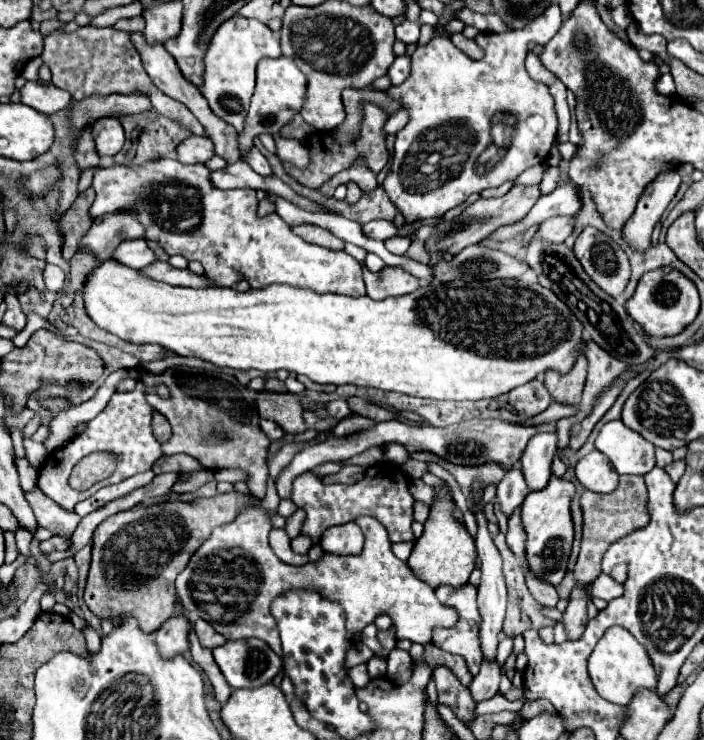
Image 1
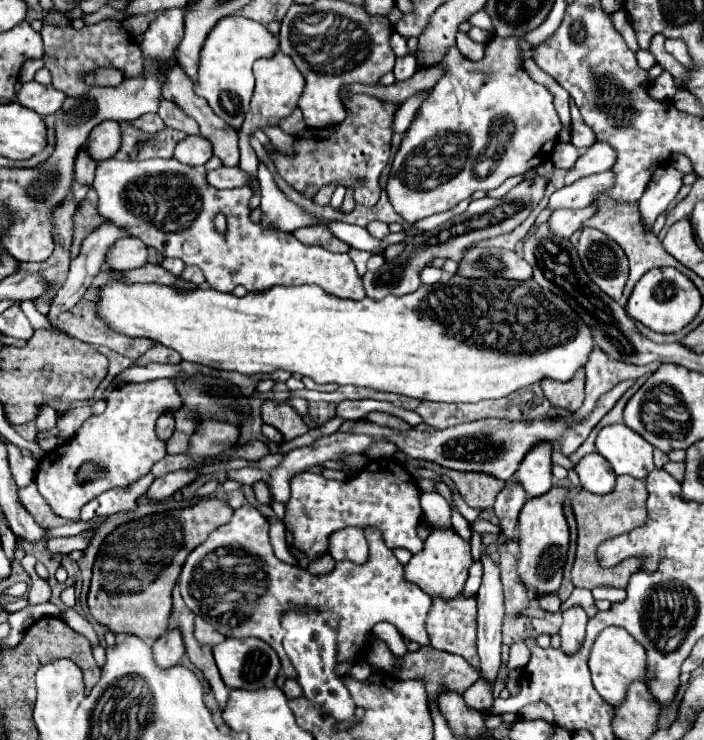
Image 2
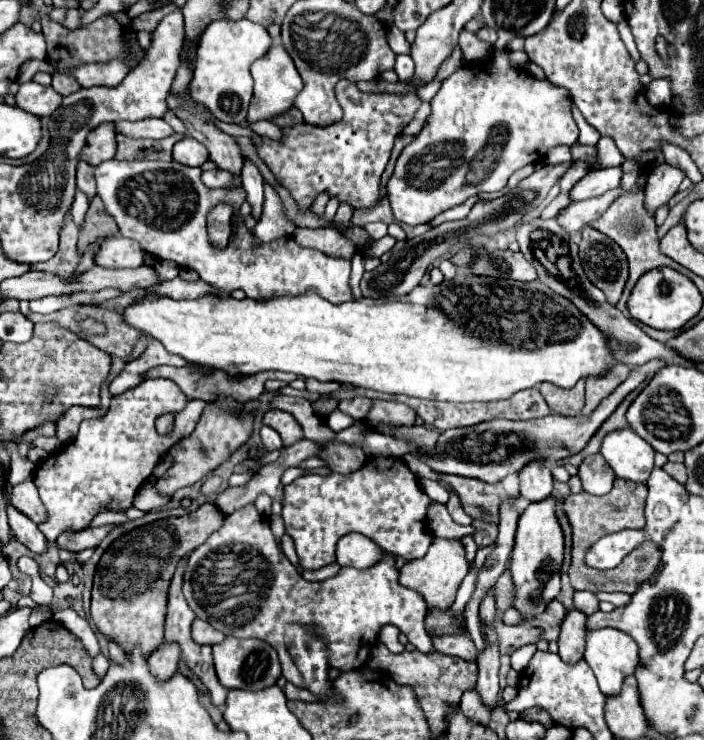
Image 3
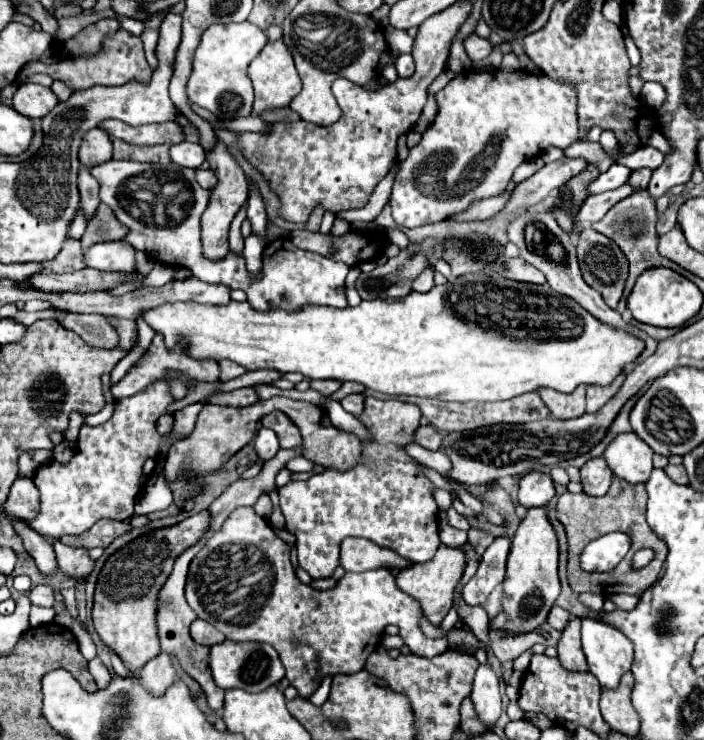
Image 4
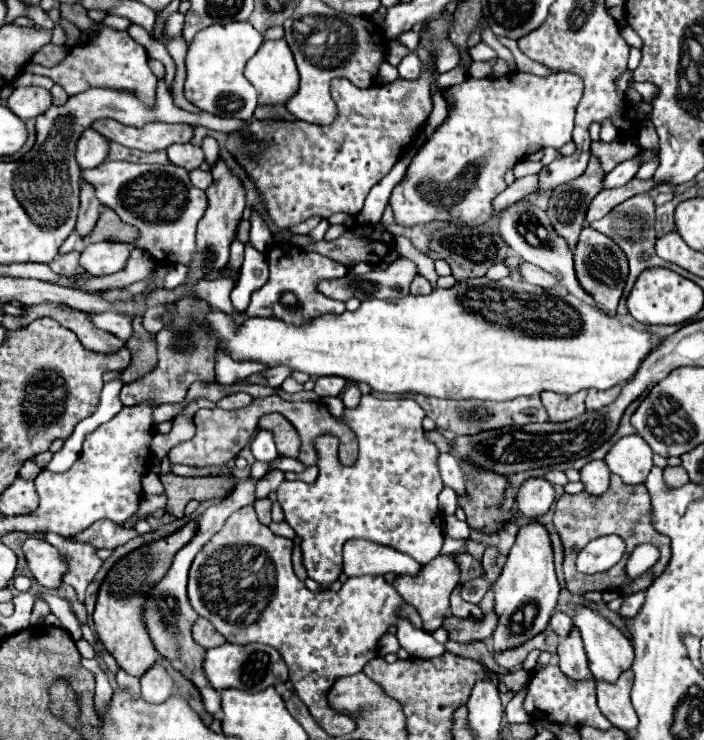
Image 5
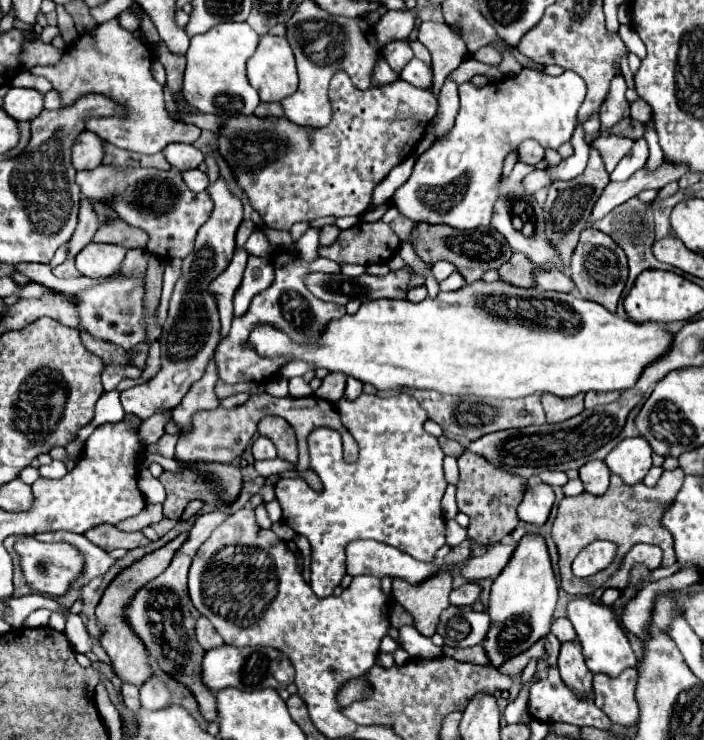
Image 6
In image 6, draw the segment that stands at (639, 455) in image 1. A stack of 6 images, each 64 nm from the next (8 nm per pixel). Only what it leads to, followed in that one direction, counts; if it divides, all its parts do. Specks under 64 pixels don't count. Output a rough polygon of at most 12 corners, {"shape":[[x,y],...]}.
{"shape":[[642,436],[626,438],[606,464],[626,484],[652,468],[652,448]]}

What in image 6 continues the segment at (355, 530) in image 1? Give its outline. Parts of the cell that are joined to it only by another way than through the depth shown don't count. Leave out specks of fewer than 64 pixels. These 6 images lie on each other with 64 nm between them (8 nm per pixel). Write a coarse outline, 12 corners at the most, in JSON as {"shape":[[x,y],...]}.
{"shape":[[374,540],[346,546],[350,576],[420,584],[438,570]]}

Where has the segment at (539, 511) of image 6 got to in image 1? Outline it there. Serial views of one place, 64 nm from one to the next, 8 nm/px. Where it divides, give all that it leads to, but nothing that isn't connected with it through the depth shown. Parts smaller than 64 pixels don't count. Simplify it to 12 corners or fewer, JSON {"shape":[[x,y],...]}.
{"shape":[[556,432],[530,438],[520,468],[530,490],[542,490],[552,476]]}

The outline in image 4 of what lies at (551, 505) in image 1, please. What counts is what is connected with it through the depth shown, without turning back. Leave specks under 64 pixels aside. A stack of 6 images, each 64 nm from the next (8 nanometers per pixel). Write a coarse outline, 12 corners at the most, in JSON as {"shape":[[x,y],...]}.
{"shape":[[530,508],[508,554],[506,632],[536,630],[560,594],[556,530]]}

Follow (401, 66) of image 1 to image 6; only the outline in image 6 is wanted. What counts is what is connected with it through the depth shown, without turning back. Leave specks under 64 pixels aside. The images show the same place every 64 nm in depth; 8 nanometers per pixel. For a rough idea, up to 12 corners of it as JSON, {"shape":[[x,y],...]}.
{"shape":[[412,58],[400,72],[400,78],[432,88],[428,66]]}

